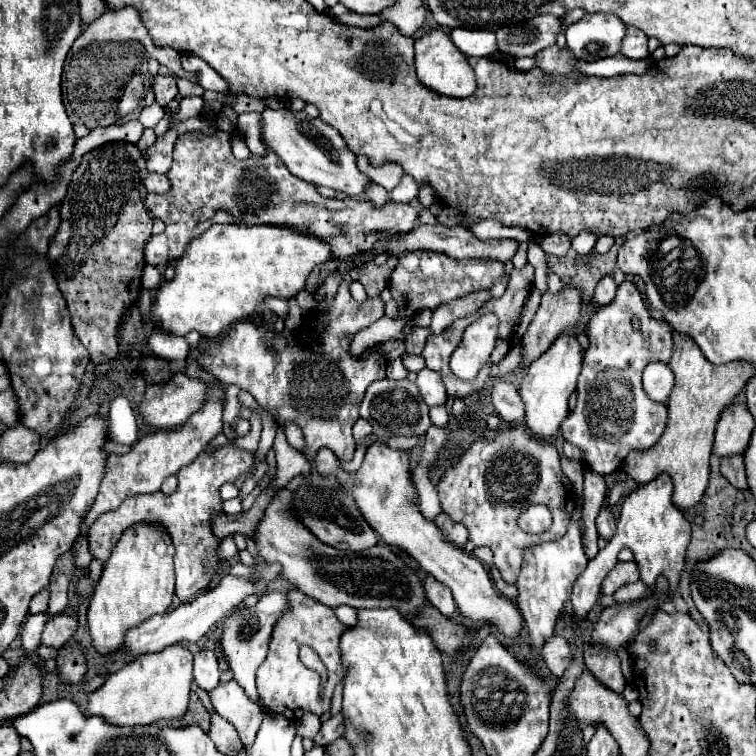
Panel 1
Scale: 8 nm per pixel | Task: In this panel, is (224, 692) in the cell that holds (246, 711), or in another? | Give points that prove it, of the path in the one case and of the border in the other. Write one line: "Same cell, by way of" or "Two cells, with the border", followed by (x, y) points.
Same cell, by way of (227, 703)

